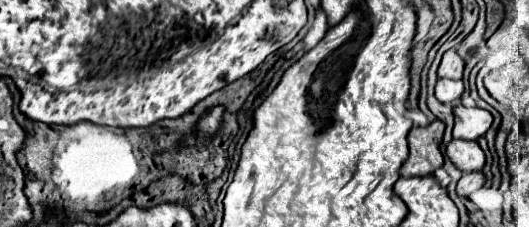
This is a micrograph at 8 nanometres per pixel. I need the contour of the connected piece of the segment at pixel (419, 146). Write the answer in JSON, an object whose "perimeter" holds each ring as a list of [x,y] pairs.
{"perimeter":[[[436,120],[424,128],[412,128],[408,134],[410,156],[400,168],[400,176],[430,176],[444,164],[440,150],[444,136],[444,122]]]}

